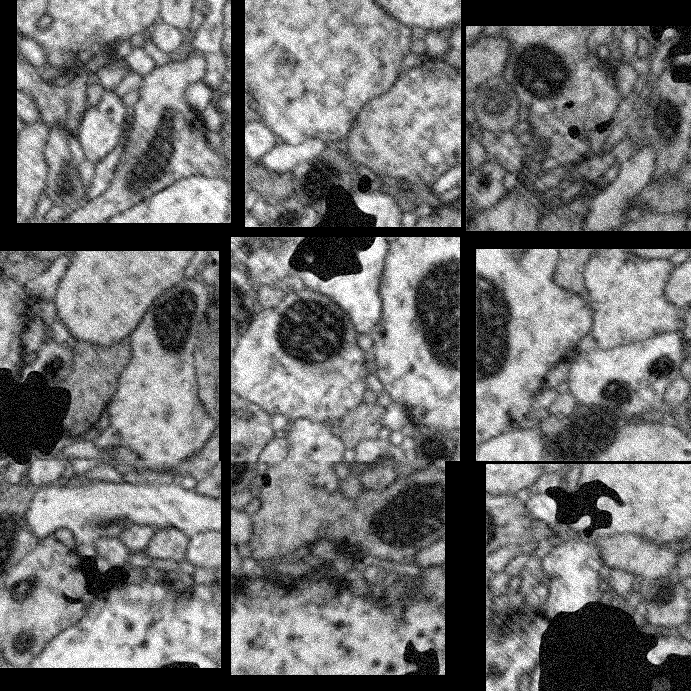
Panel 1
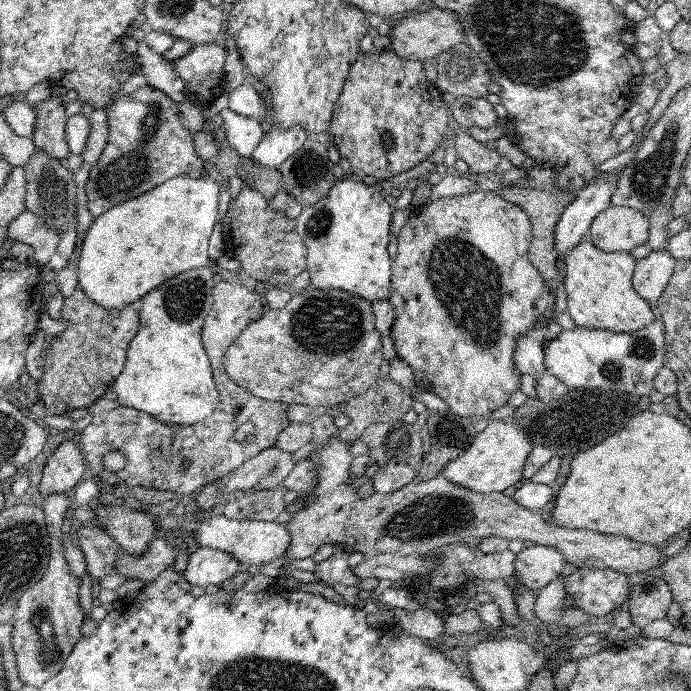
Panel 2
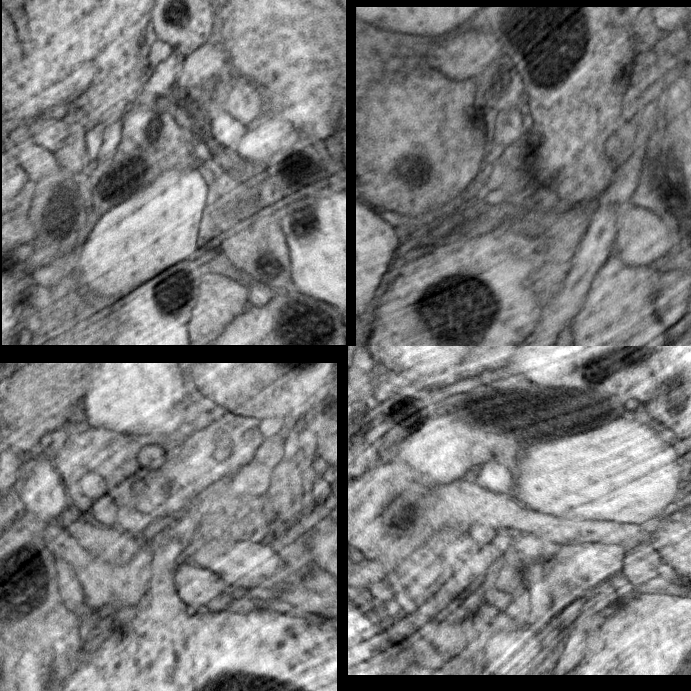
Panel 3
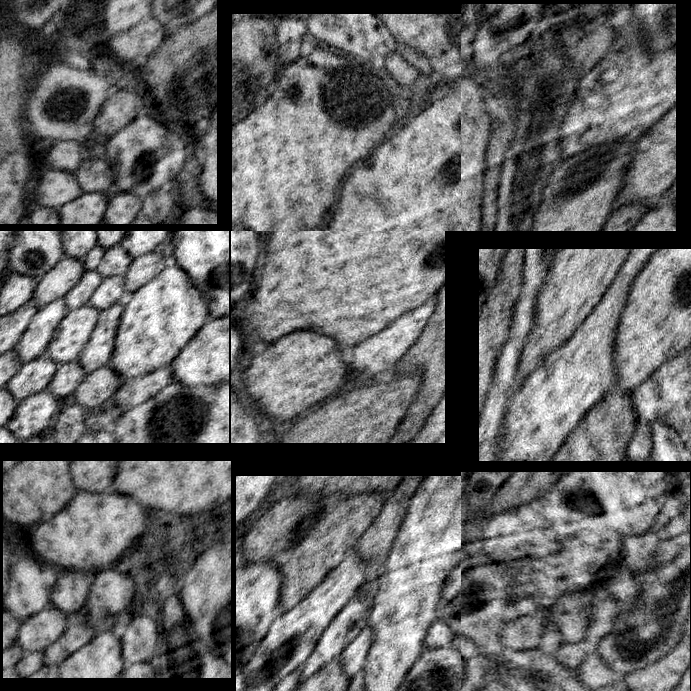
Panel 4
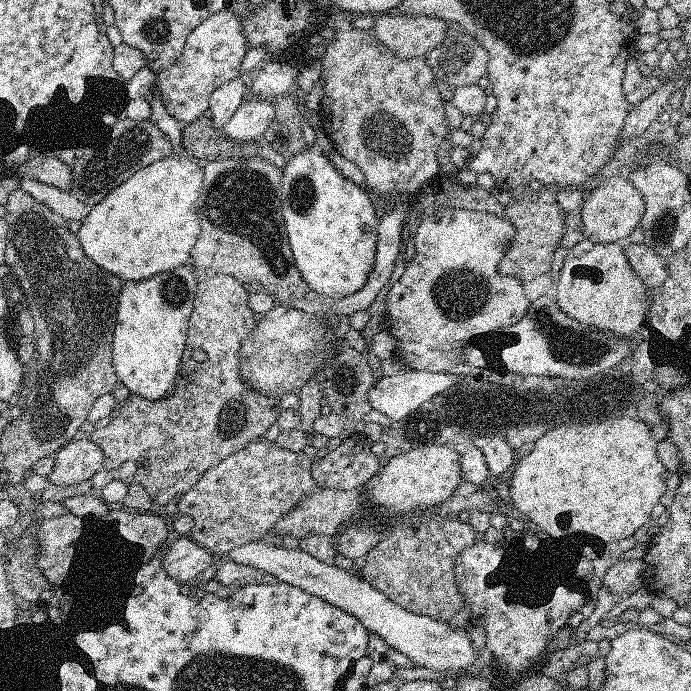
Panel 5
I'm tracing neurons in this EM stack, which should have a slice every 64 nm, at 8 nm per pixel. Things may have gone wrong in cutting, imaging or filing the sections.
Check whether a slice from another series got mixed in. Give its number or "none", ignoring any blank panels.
4

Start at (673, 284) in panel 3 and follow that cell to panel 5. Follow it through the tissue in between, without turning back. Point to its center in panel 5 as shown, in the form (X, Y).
(645, 260)

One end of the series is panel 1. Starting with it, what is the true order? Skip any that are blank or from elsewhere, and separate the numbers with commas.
1, 2, 3, 5

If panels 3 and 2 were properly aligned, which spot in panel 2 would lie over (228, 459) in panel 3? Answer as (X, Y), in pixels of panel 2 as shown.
(249, 441)

